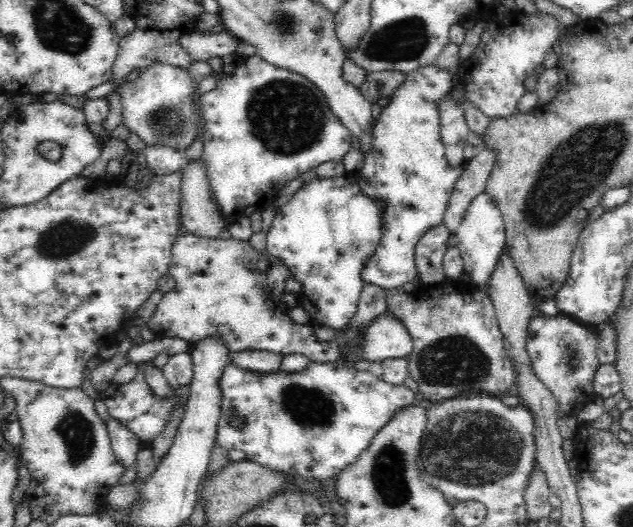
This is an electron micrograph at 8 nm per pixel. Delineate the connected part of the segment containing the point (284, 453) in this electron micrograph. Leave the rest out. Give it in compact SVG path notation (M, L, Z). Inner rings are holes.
M340 357L333 362L310 362L306 369L294 373L254 373L231 362L220 378L222 412L232 412L246 419L241 429L223 421L218 425L217 443L224 450L244 450L246 461L252 461L284 476L312 478L318 481L336 479L342 470L367 449L374 435L400 410L411 406L415 395L406 386L392 386L369 371L360 372L344 365Z

